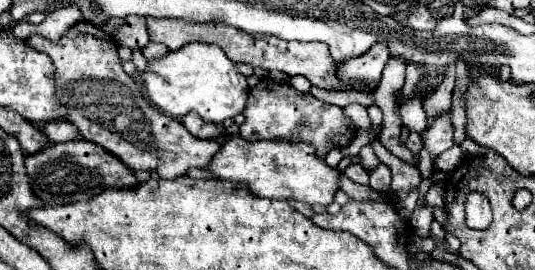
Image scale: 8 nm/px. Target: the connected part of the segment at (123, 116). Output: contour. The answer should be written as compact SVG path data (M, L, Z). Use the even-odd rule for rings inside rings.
M82 20L70 26L58 42L32 34L26 44L50 56L56 70L56 96L68 106L66 120L78 128L80 138L118 156L130 170L156 170L160 178L184 176L188 168L210 164L218 140L194 138L178 120L150 106L140 84L122 70L118 44L102 28ZM76 28L82 28L82 32Z

